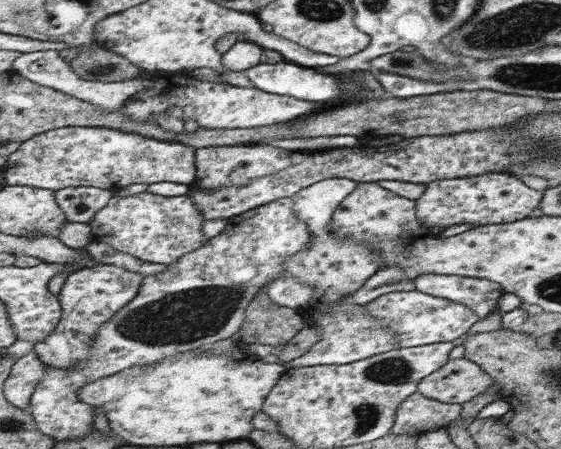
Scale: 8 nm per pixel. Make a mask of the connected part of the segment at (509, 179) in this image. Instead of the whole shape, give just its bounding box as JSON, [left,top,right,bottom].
[416,172,544,229]

